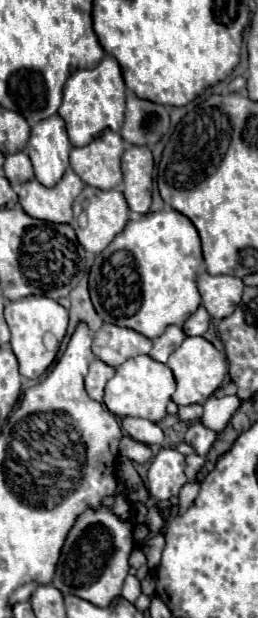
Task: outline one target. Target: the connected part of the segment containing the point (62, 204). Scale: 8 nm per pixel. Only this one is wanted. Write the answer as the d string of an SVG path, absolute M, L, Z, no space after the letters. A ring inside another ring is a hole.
M68 168L64 178L52 188L42 186L38 180L28 180L18 192L20 206L26 214L46 222L70 222L72 202L82 188L84 182Z

